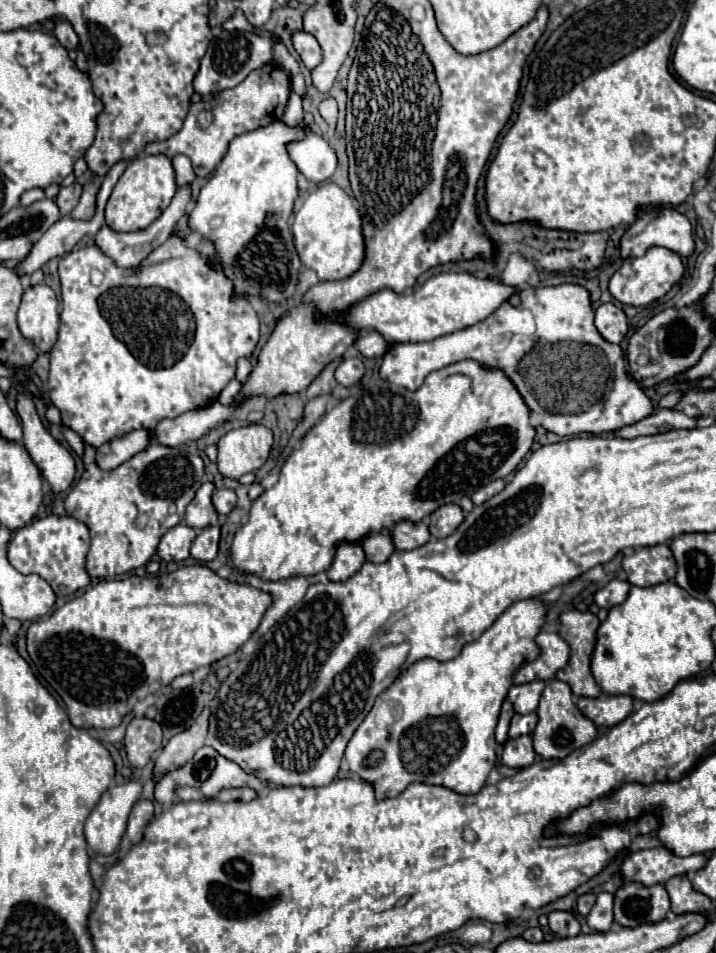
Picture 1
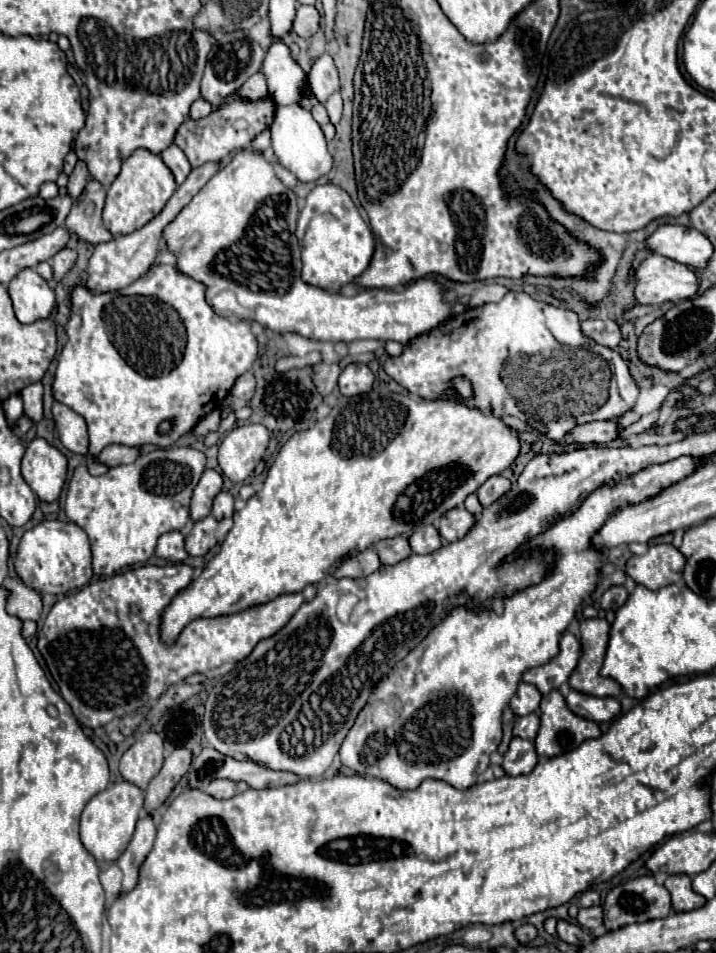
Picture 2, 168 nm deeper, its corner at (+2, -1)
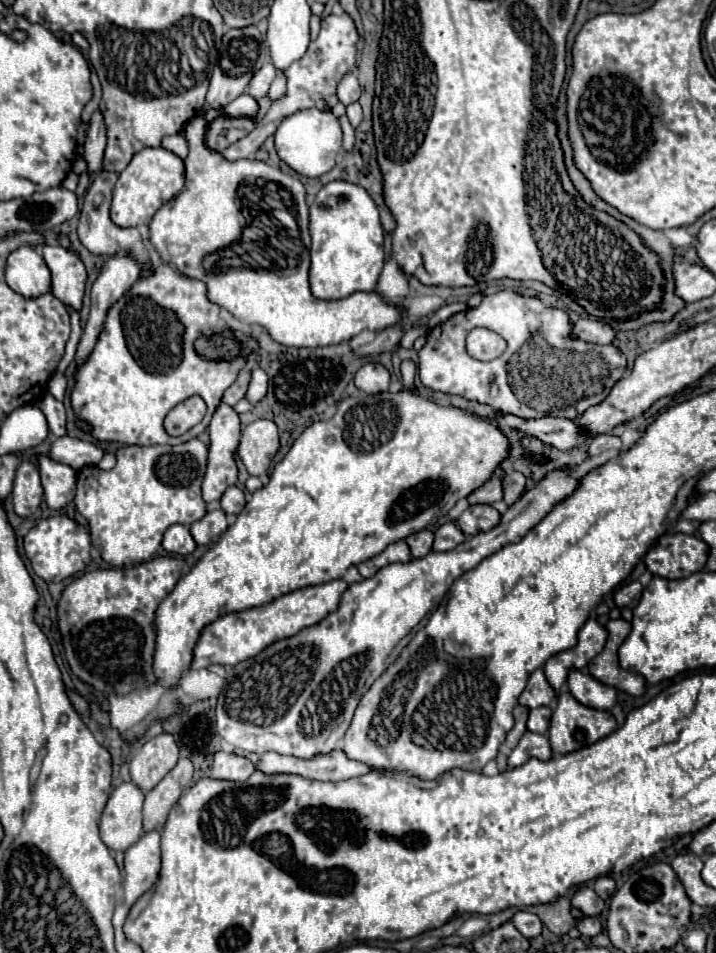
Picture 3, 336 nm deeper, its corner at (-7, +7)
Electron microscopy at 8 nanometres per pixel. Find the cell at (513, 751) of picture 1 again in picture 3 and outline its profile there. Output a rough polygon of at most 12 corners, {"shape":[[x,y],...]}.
{"shape":[[526,731],[508,765],[520,767],[532,757],[548,761],[546,735]]}

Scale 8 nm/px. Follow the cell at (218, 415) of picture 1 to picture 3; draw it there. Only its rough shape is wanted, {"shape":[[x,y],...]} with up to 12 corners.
{"shape":[[58,437],[50,457],[82,469],[98,465],[104,449],[98,443]]}

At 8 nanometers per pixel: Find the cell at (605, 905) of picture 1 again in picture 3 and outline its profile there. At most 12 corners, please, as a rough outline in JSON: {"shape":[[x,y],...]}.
{"shape":[[582,887],[572,905],[584,915],[600,915],[604,901]]}

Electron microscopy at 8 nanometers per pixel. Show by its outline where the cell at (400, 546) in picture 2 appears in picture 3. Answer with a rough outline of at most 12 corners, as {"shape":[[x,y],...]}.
{"shape":[[432,531],[408,535],[404,541],[412,557],[424,557],[432,549]]}

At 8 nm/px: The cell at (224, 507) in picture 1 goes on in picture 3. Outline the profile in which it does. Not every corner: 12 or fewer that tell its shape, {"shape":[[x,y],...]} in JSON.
{"shape":[[228,487],[220,499],[226,513],[238,515],[246,505],[238,487]]}

